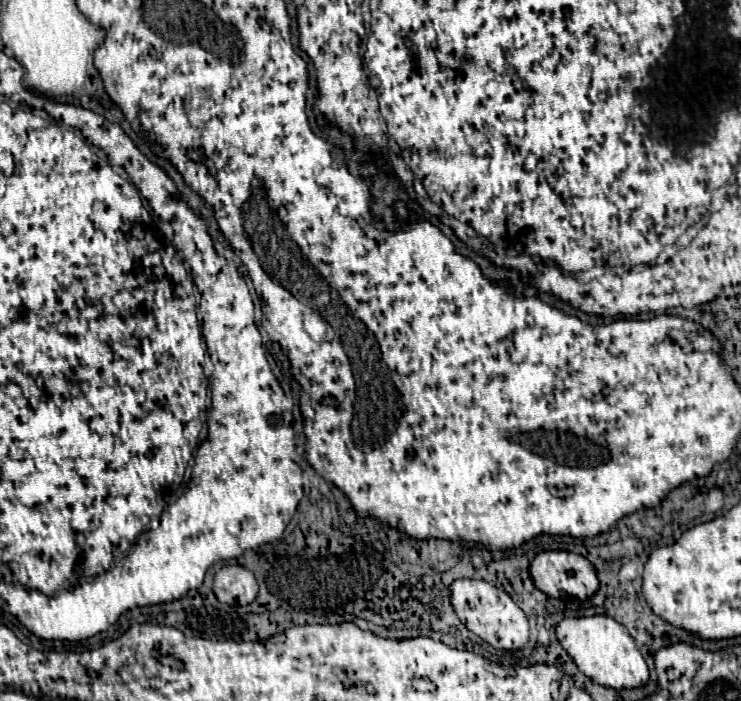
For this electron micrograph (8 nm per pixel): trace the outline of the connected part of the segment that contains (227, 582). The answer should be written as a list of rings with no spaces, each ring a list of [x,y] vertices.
[[[240,564],[222,566],[214,576],[214,594],[222,604],[250,604],[258,594],[256,578]]]

